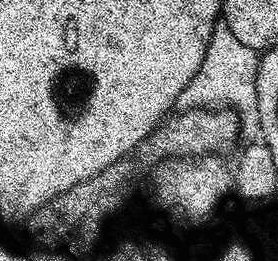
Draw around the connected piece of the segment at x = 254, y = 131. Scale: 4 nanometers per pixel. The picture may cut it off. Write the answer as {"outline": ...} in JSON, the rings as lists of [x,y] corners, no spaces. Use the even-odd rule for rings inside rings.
{"outline":[[[218,25],[210,37],[210,45],[206,45],[206,57],[202,57],[202,65],[198,65],[198,73],[186,85],[180,94],[179,106],[184,109],[226,109],[234,111],[240,119],[243,134],[248,137],[260,135],[260,114],[258,113],[258,65],[260,55],[250,49],[250,45],[242,45],[238,37],[226,25]]]}

